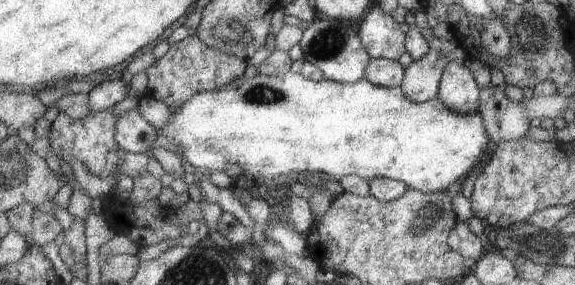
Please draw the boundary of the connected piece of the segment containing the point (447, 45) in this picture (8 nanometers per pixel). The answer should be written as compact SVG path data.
M430 26L423 29L423 34L429 40L430 52L405 68L405 80L400 86L406 98L417 103L437 98L444 70L450 62L468 62L466 50L458 42L437 38Z

